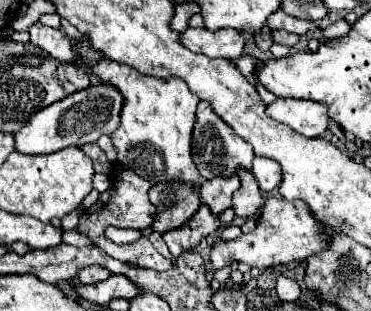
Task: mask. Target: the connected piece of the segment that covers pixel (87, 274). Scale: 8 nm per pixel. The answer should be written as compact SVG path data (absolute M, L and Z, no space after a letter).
M92 265L92 267L86 267L78 273L78 279L82 283L98 283L98 281L106 281L112 273L104 267L98 267L98 265Z

